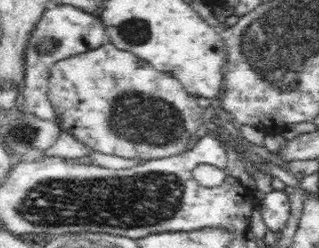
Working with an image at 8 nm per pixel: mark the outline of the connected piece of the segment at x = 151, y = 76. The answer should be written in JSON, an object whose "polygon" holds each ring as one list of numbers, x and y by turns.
{"polygon":[[110,42,51,64,49,71,47,96,56,110,58,126,91,151,146,162,172,157,194,146,195,141,190,143,190,137,204,123,204,109,198,106,197,97,190,95,182,82,172,74,156,71,146,61,138,61,138,57]]}

